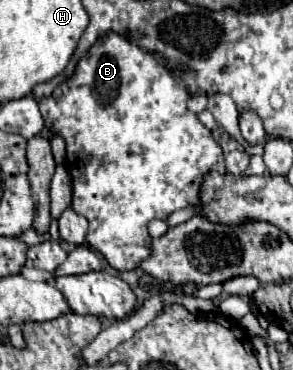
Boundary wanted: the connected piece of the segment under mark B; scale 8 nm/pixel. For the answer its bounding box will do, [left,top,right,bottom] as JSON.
[39,31,227,271]

